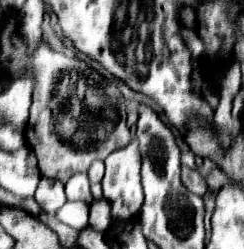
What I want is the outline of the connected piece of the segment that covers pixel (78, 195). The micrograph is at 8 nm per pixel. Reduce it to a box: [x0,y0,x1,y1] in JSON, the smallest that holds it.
[66,173,92,203]

